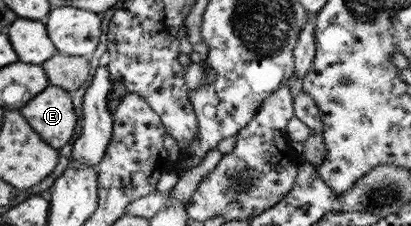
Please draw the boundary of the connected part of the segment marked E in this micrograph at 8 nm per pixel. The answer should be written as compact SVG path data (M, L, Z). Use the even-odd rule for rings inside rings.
M57 86L44 87L19 112L31 130L55 150L64 147L77 125L69 93Z

